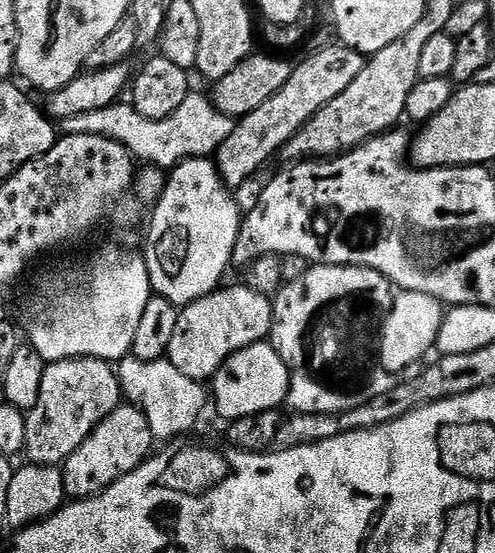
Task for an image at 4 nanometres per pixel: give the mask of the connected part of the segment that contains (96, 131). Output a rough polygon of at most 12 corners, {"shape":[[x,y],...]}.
{"shape":[[194,90],[166,118],[119,102],[65,120],[163,170],[215,155],[235,119]]}

